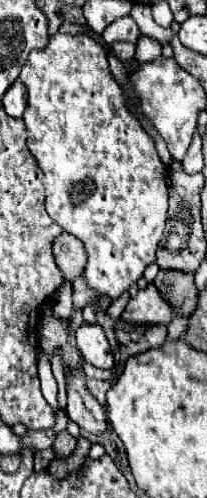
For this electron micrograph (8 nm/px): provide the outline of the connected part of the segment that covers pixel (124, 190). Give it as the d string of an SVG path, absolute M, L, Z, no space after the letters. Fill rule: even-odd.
M54 34L44 50L30 52L20 80L28 88L24 122L28 128L28 148L44 172L46 210L56 224L82 240L88 256L82 272L84 282L92 290L116 300L154 262L156 244L166 224L168 170L160 162L152 136L130 116L122 88L110 74L106 50L90 36Z

